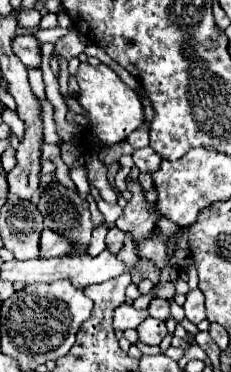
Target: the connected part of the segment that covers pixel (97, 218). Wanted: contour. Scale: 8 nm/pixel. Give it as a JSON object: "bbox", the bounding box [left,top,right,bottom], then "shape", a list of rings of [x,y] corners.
{"bbox":[85,193,106,228],"shape":[[[90,193],[87,194],[85,199],[89,203],[89,210],[91,212],[91,220],[94,224],[94,227],[96,228],[96,227],[100,226],[101,224],[106,223],[103,215],[98,210],[97,204],[96,204],[94,198],[92,197],[92,195]]]}

